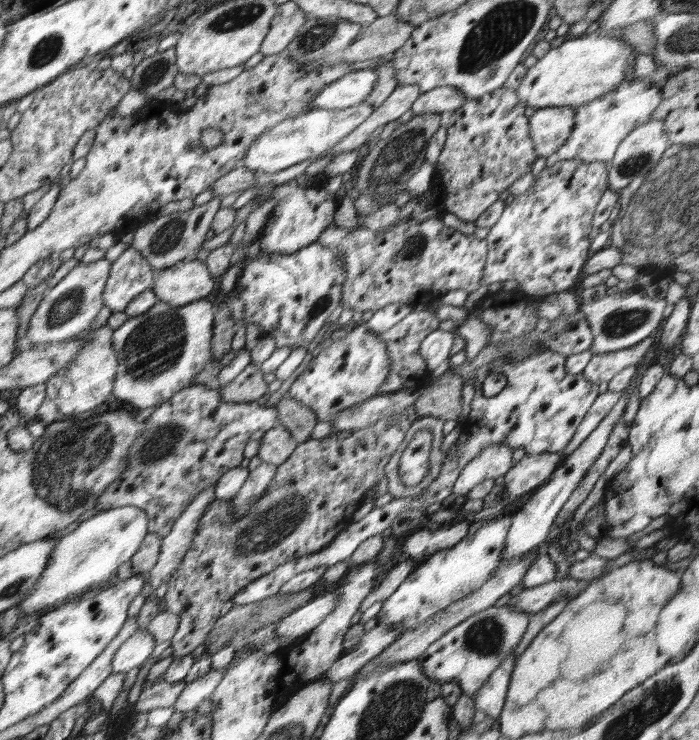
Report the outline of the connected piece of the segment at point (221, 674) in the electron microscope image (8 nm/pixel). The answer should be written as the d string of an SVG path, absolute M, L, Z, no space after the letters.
M230 664L224 668L210 669L204 673L200 678L196 678L190 682L185 683L184 690L181 690L180 696L177 696L173 707L178 712L188 712L189 710L196 710L200 706L202 700L211 698L212 693L220 684L220 681L225 677Z

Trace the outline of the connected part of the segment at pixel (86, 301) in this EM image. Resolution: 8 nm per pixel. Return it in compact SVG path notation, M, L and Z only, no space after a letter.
M106 258L85 264L80 263L55 287L48 289L29 323L27 337L33 345L64 342L74 339L84 330L92 330L98 314L106 306L105 290L113 272L113 261Z

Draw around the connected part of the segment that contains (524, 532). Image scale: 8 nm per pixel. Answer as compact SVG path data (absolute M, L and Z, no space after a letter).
M627 390L621 391L621 397L618 402L610 409L610 412L600 421L600 424L584 439L576 450L571 452L569 457L566 457L559 467L553 472L553 476L545 482L536 493L520 510L517 510L513 515L512 527L509 529L509 534L506 535L505 549L502 552L501 562L506 562L514 556L524 556L532 551L537 551L541 543L545 543L547 536L554 525L558 514L562 511L564 504L573 494L578 482L582 481L587 470L596 462L596 459L602 454L610 433L616 423L622 419L622 414L628 404Z

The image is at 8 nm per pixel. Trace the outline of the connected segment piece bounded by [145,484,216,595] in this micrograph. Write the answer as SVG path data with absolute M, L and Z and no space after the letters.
M216 484L210 485L209 488L202 491L201 495L193 500L190 507L186 508L186 511L176 521L172 531L162 539L160 557L152 570L145 574L148 595L156 590L162 582L168 582L172 578L175 568L180 566L180 562L184 560L192 540L196 538L195 534L198 533L195 531L200 518L216 499L214 490L216 490Z

